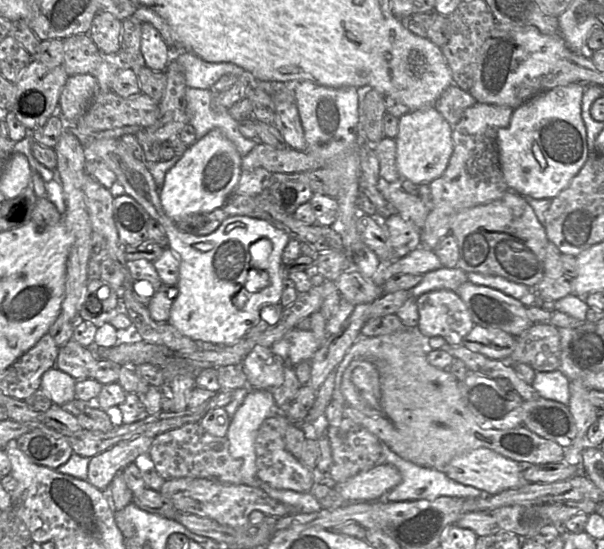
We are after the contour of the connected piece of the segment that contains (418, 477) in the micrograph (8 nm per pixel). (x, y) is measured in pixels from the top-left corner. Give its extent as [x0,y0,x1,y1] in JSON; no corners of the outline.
[380,441,490,502]

